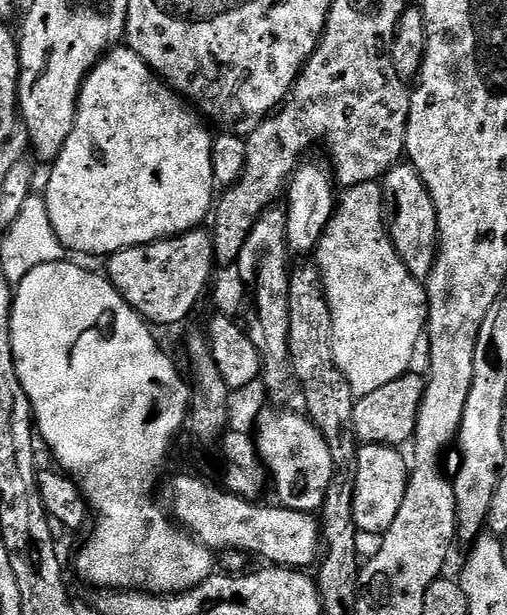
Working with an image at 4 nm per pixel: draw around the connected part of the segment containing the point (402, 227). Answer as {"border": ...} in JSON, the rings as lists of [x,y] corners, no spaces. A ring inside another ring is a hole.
{"border":[[[410,163],[394,165],[382,178],[383,187],[383,215],[387,227],[387,234],[391,236],[393,247],[405,263],[409,275],[417,280],[426,282],[430,277],[439,247],[439,224],[437,211],[433,207],[433,199],[419,178],[419,172]]]}

